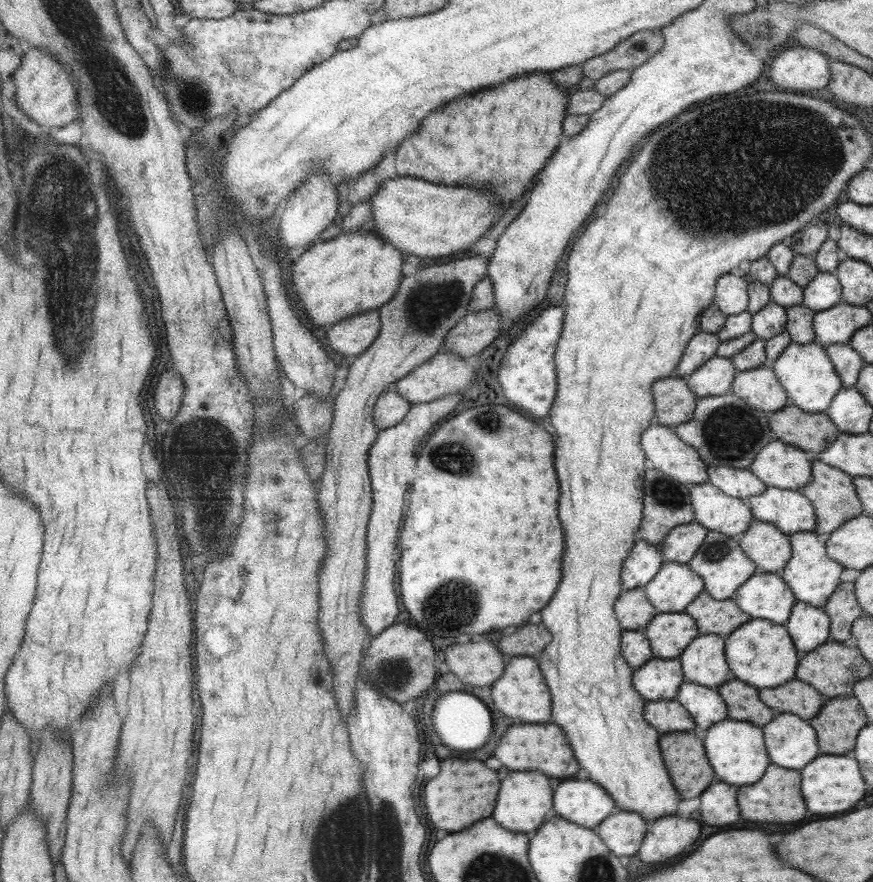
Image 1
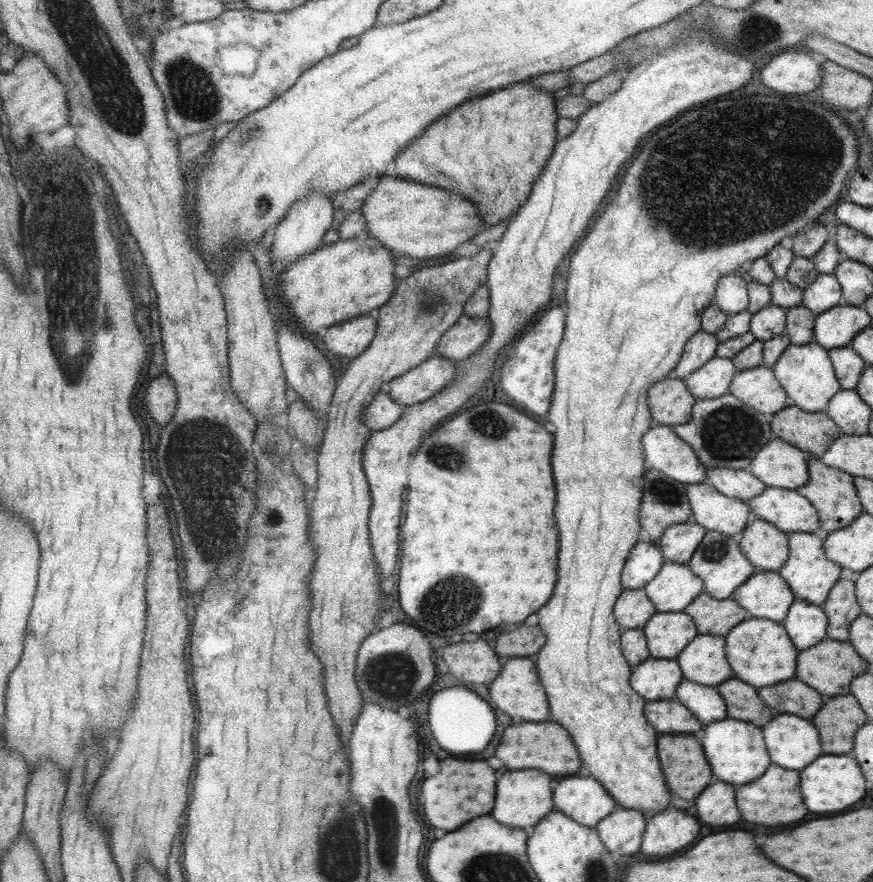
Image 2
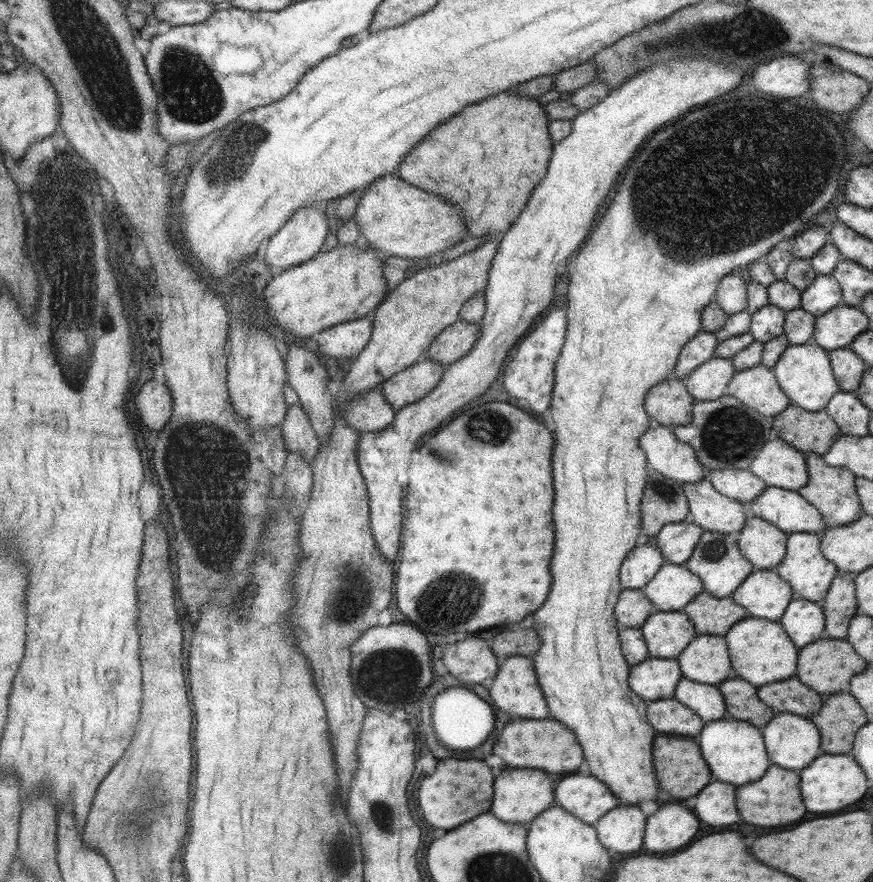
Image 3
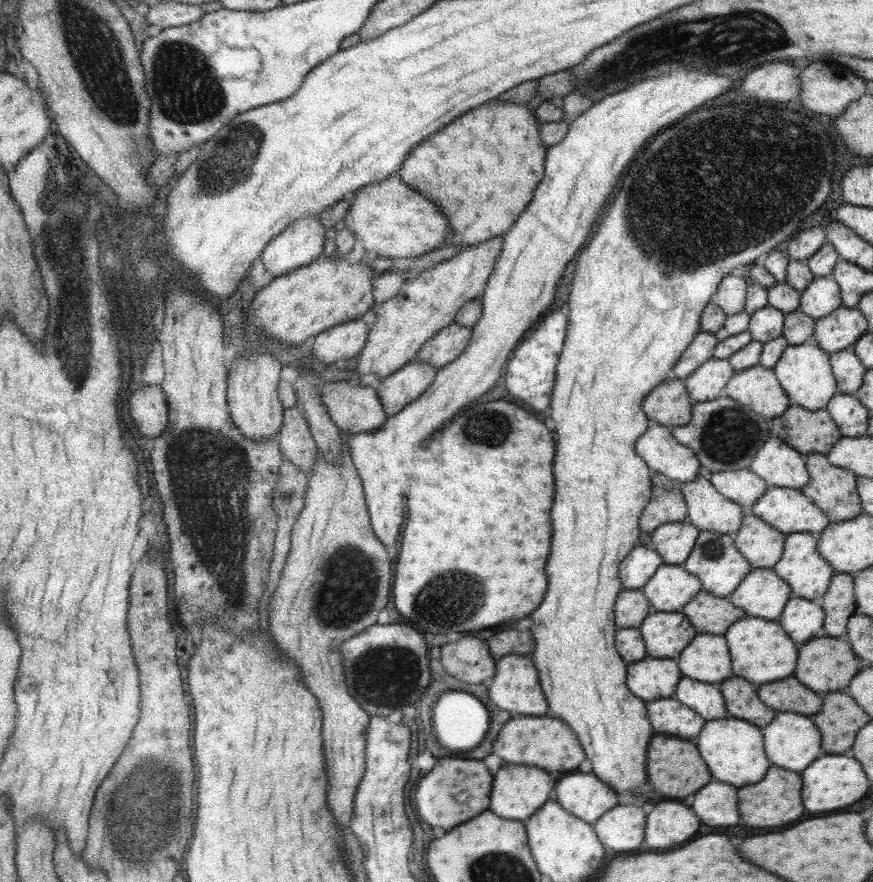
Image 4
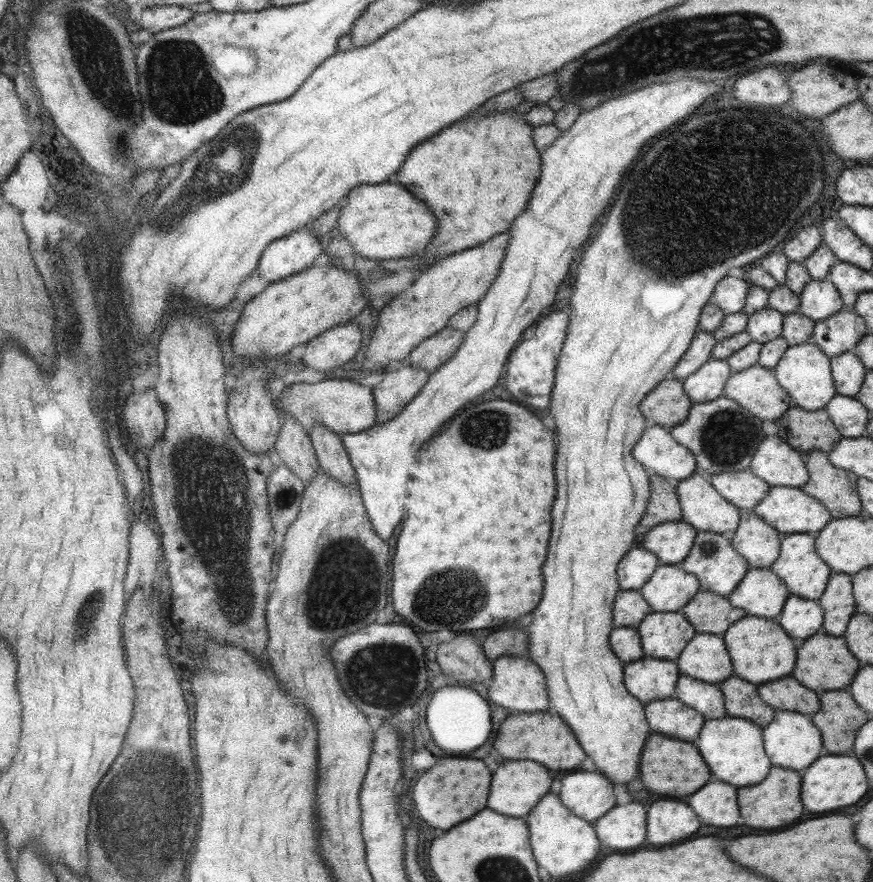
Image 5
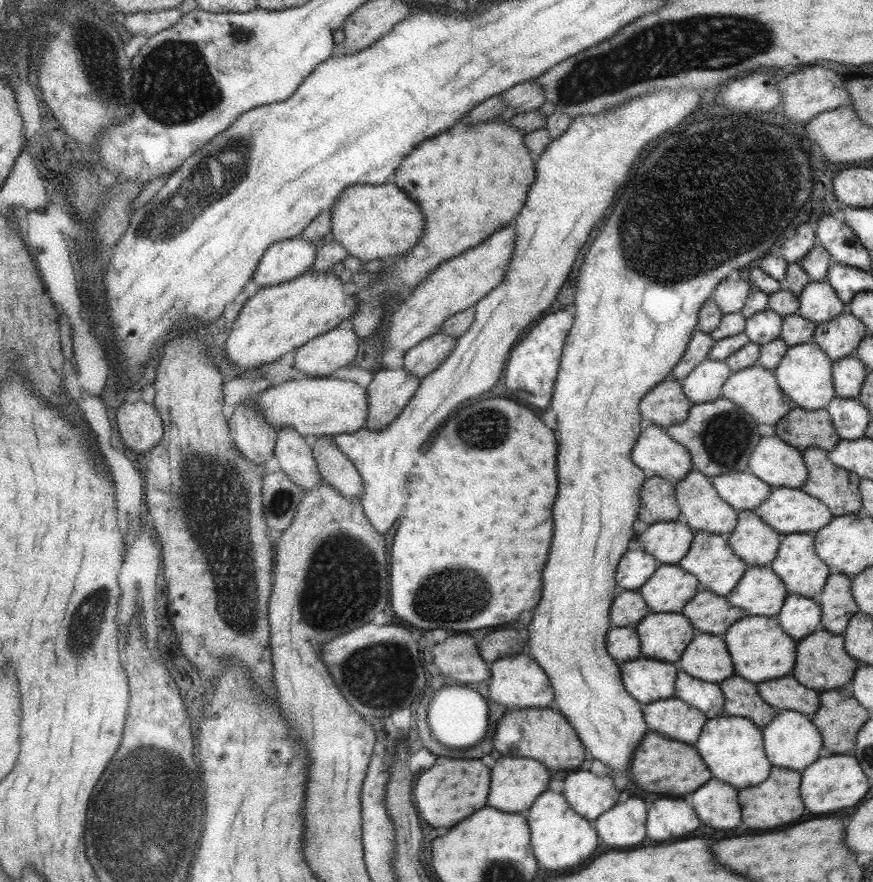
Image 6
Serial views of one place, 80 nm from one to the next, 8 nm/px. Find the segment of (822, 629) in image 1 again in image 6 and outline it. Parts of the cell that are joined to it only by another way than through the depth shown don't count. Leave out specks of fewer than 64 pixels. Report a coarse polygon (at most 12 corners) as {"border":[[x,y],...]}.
{"border":[[788,593],[775,618],[803,638],[821,621],[819,603]]}

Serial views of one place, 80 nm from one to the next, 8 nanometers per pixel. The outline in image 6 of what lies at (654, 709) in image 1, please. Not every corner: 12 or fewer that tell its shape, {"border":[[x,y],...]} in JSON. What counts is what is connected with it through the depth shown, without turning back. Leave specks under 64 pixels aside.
{"border":[[669,697],[642,705],[649,731],[693,744],[706,716]]}

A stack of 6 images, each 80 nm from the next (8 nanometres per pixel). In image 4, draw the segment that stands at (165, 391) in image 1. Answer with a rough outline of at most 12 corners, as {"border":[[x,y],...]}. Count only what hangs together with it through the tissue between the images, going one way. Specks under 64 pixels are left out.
{"border":[[144,384],[127,400],[133,426],[157,438],[169,420],[159,385]]}

